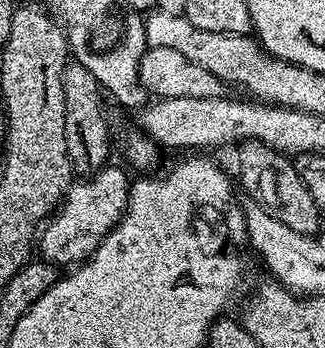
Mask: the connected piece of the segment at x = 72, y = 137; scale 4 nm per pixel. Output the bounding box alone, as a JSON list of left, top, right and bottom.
[63,60,109,176]

